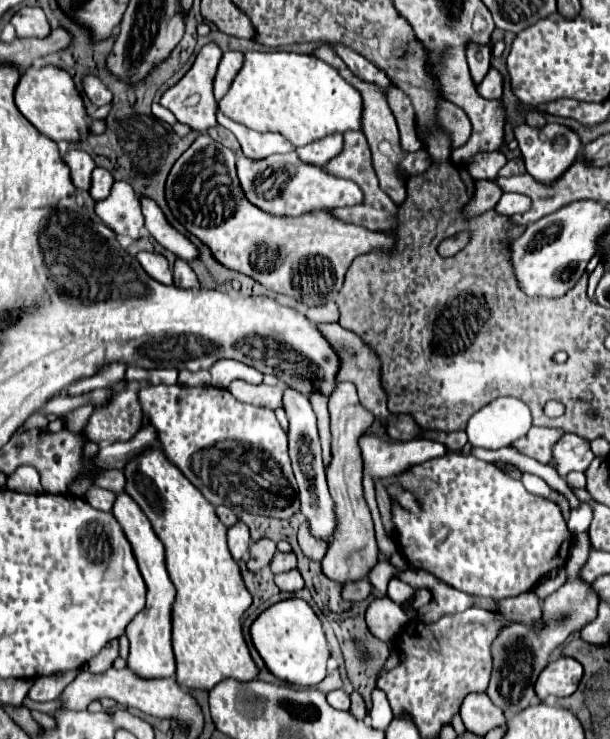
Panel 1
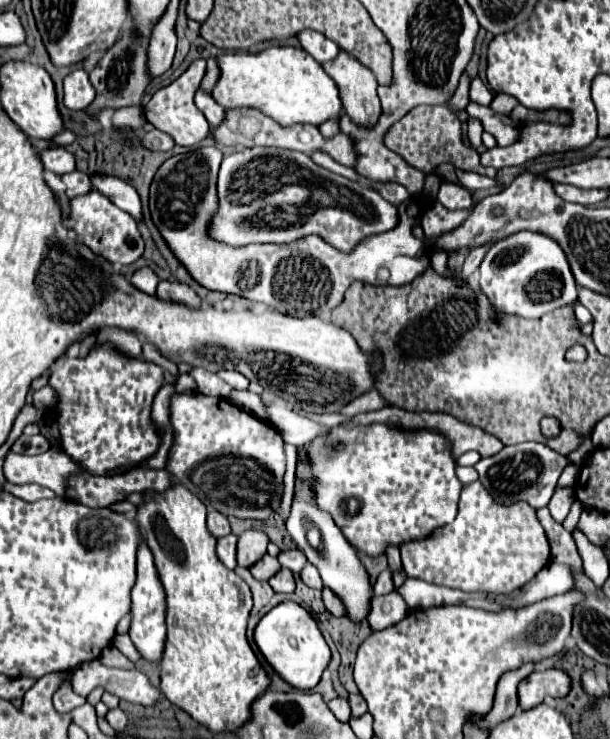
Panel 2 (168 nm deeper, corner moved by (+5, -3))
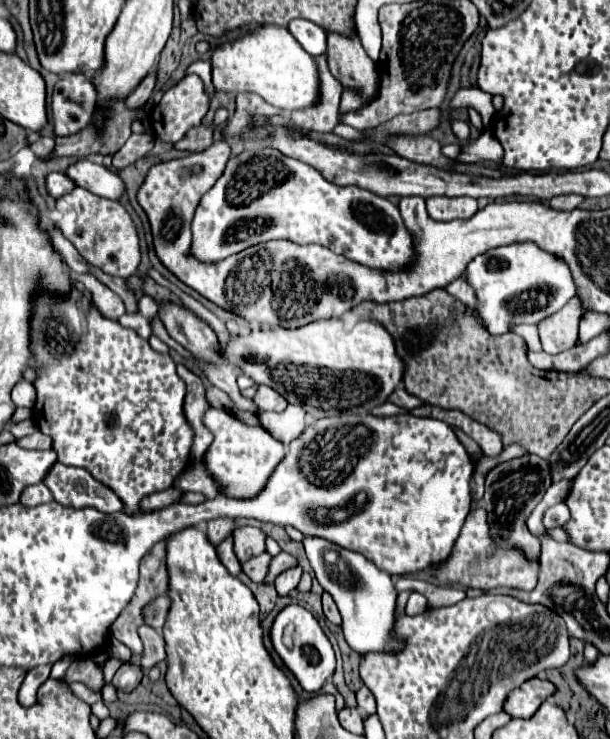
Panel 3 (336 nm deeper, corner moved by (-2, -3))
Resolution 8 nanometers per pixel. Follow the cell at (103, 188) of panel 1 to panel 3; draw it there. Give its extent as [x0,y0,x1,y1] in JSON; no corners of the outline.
[46,173,76,197]

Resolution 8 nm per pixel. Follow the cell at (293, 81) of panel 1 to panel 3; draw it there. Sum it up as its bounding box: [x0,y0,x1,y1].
[212,27,320,113]

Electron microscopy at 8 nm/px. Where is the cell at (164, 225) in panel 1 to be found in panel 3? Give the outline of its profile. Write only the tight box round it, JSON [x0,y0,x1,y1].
[66,159,126,201]

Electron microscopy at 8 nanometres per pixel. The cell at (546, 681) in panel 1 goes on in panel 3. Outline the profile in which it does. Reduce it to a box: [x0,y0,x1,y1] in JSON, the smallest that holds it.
[504,677,556,719]

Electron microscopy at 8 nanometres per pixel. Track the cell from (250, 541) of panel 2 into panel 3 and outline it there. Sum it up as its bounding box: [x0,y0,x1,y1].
[232,527,266,563]

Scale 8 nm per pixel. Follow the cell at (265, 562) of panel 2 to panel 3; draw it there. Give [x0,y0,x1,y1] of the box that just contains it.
[242,553,272,583]

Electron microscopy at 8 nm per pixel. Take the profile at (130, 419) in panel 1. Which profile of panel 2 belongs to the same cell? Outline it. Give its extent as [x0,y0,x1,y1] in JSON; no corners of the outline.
[49,343,165,475]

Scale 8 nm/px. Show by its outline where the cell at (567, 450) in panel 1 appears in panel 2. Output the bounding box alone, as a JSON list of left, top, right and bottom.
[475,441,569,507]

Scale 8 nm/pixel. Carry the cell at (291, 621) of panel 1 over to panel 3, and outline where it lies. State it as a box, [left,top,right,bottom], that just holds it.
[270,605,336,693]

